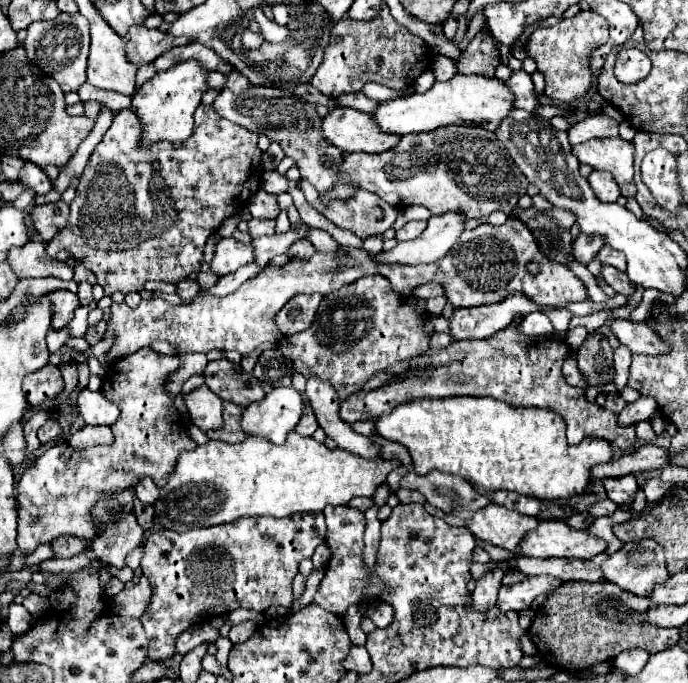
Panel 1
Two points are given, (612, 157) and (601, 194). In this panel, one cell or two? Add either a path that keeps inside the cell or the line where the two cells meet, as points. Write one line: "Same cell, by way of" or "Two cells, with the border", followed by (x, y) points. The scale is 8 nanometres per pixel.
Two cells, with the border (593, 169), (610, 171), (612, 173), (614, 180), (616, 180), (617, 185), (619, 186), (621, 198)

